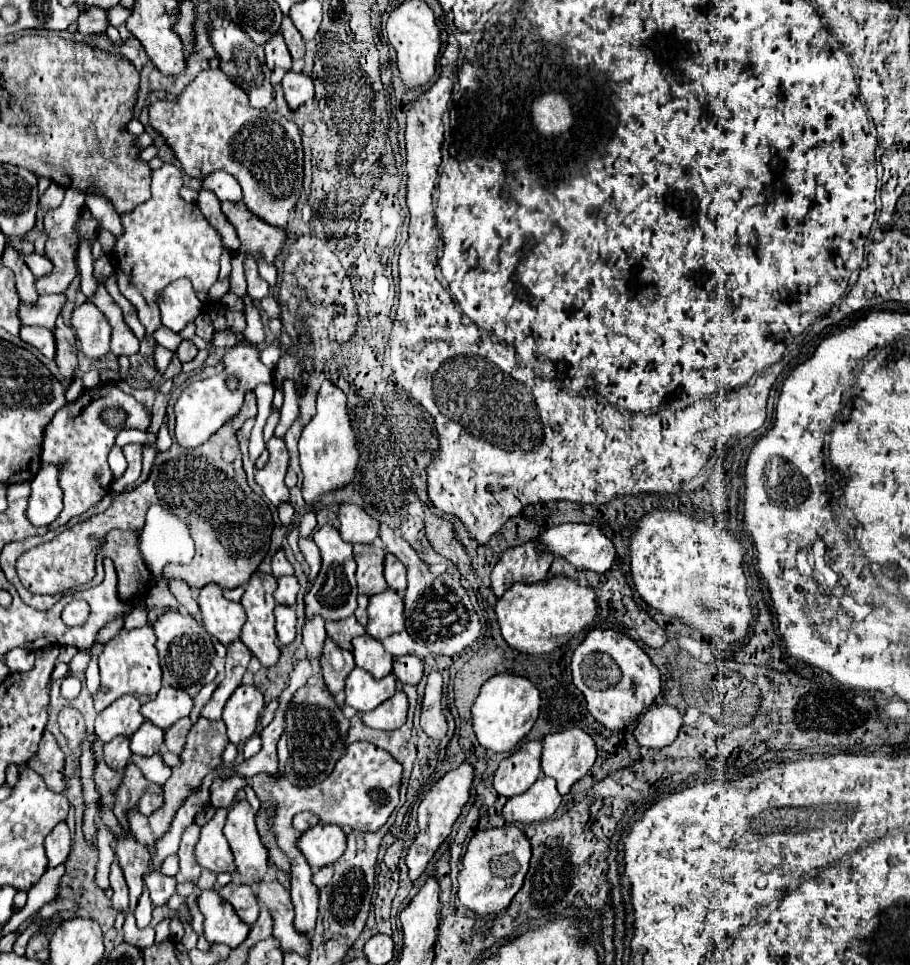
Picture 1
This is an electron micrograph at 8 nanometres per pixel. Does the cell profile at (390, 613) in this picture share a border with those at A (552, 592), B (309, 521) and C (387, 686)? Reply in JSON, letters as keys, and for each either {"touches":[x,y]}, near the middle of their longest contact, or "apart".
{"A":"apart","B":"apart","C":"apart"}

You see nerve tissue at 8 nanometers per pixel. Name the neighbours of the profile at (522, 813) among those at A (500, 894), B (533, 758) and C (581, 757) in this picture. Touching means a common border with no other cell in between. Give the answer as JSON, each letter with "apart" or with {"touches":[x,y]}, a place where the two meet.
{"A":{"touches":[515,823]},"B":{"touches":[526,789]},"C":{"touches":[554,782]}}

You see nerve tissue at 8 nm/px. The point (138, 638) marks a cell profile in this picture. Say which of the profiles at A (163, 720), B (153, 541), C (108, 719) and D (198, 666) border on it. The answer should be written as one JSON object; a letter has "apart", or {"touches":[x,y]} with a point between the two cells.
{"A":{"touches":[154,697]},"B":"apart","C":{"touches":[120,697]},"D":{"touches":[158,654]}}

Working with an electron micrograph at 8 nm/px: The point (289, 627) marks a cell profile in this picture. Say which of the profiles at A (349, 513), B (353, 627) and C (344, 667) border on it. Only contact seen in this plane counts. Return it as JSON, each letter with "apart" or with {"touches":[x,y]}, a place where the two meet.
{"A":"apart","B":"apart","C":"apart"}

